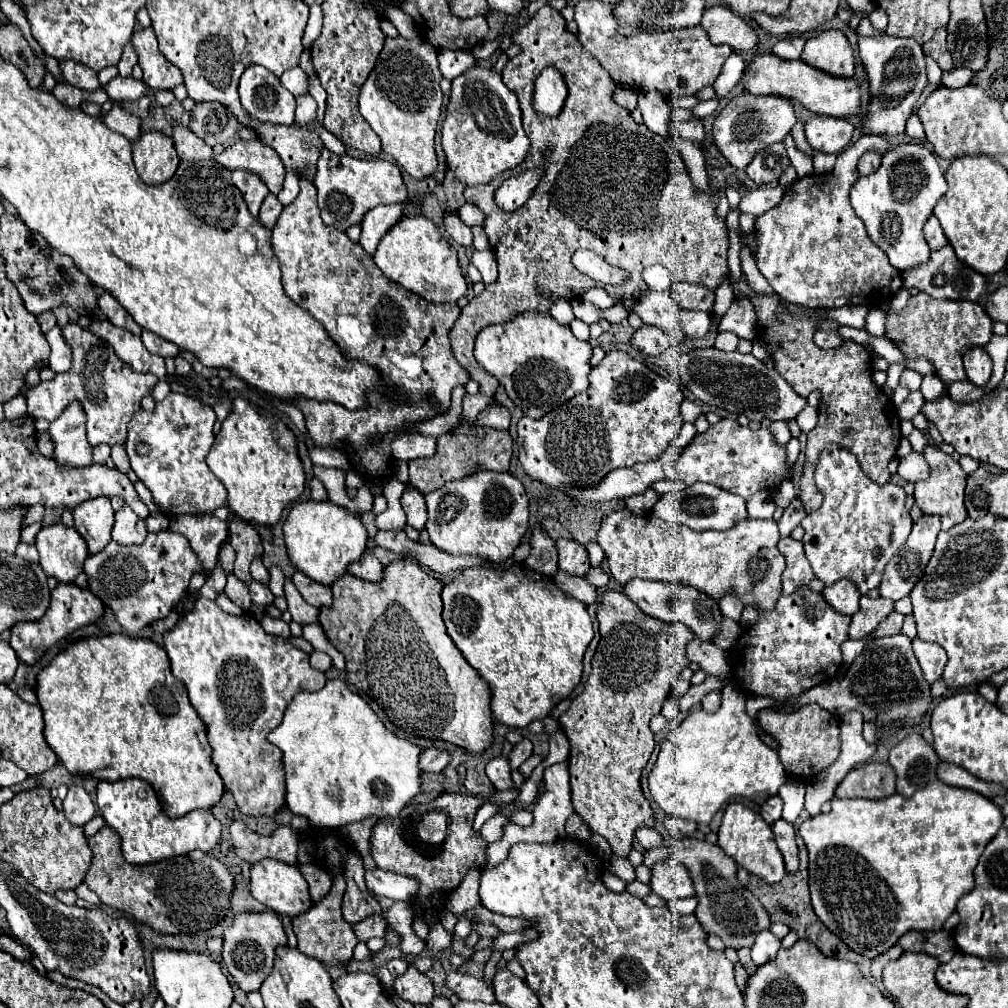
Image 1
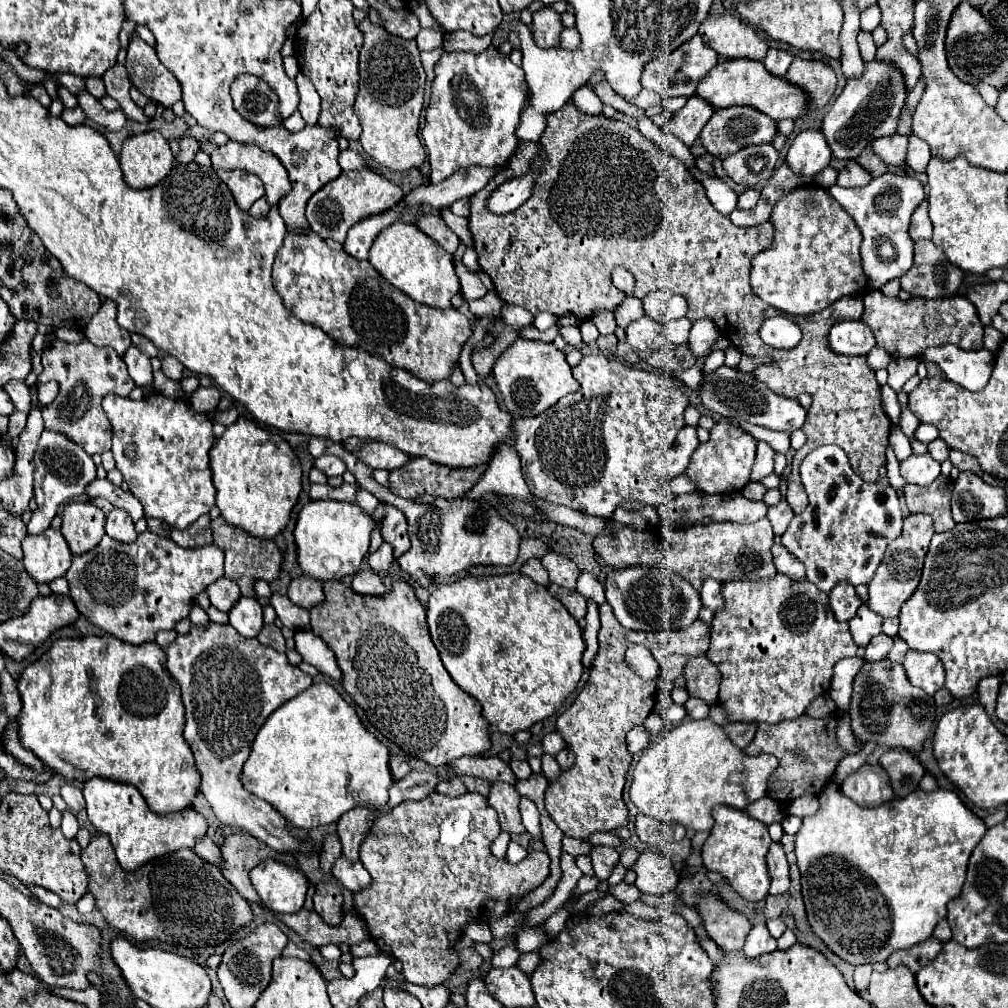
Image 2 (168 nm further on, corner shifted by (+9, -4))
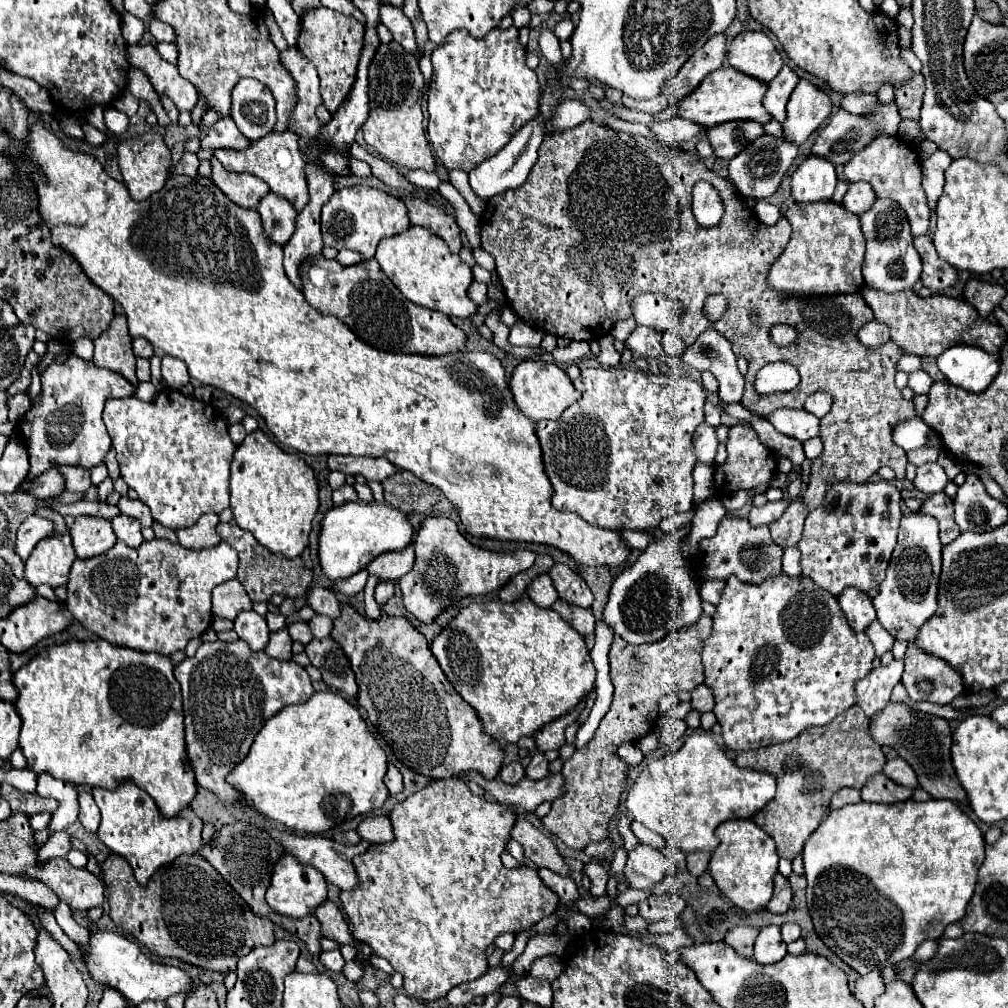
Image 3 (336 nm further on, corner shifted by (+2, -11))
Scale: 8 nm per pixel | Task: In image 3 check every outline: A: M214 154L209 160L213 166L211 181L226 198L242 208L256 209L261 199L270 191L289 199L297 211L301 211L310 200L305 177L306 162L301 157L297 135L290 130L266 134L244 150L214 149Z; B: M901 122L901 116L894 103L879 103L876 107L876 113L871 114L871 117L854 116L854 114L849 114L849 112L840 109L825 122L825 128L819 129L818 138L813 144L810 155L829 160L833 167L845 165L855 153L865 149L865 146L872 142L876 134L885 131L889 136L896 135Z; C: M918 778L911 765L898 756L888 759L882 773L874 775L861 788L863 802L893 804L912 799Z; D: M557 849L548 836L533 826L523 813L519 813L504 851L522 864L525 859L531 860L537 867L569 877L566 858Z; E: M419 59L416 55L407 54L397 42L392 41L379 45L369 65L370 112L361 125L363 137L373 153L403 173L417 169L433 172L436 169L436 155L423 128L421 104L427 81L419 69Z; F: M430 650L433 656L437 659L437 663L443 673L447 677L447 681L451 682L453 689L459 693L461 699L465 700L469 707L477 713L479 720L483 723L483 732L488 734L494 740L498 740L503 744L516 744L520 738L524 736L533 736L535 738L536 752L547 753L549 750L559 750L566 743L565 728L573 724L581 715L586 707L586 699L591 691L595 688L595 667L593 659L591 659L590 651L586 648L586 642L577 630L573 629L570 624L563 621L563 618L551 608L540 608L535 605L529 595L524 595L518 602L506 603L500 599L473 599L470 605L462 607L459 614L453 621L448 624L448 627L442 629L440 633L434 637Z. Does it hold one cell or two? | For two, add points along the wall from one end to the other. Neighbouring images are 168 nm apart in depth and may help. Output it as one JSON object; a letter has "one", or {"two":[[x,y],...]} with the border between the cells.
{"A":{"two":[[215,155],[214,157],[226,169],[254,174],[260,177],[270,190]]},"B":"one","C":{"two":[[881,773],[884,773],[893,781],[913,789]]},"D":{"two":[[510,837],[521,846],[522,853],[526,858]]},"E":"one","F":{"two":[[585,701],[582,700],[570,712],[545,723],[533,736]]}}

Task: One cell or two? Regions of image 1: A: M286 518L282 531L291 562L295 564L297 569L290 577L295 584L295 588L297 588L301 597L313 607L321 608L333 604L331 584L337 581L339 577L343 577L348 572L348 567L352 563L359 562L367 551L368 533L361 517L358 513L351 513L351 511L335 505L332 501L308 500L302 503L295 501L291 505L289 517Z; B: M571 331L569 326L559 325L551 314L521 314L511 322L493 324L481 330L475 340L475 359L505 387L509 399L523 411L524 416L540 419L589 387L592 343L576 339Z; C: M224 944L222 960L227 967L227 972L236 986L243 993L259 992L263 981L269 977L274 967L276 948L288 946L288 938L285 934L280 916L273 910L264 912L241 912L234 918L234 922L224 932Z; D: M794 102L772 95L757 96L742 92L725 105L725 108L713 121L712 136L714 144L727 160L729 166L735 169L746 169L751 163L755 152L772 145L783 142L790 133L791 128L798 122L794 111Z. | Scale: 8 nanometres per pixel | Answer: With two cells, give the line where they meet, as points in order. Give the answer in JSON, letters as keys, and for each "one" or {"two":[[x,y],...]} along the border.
{"A":{"two":[[297,570],[301,570],[318,582],[330,585]]},"B":"one","C":"one","D":"one"}

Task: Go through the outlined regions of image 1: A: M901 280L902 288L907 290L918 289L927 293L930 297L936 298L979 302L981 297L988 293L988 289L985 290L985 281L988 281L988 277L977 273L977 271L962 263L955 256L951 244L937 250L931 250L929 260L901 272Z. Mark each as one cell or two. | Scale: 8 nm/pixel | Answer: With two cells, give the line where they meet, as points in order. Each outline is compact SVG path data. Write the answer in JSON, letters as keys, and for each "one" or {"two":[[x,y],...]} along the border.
{"A":"one"}

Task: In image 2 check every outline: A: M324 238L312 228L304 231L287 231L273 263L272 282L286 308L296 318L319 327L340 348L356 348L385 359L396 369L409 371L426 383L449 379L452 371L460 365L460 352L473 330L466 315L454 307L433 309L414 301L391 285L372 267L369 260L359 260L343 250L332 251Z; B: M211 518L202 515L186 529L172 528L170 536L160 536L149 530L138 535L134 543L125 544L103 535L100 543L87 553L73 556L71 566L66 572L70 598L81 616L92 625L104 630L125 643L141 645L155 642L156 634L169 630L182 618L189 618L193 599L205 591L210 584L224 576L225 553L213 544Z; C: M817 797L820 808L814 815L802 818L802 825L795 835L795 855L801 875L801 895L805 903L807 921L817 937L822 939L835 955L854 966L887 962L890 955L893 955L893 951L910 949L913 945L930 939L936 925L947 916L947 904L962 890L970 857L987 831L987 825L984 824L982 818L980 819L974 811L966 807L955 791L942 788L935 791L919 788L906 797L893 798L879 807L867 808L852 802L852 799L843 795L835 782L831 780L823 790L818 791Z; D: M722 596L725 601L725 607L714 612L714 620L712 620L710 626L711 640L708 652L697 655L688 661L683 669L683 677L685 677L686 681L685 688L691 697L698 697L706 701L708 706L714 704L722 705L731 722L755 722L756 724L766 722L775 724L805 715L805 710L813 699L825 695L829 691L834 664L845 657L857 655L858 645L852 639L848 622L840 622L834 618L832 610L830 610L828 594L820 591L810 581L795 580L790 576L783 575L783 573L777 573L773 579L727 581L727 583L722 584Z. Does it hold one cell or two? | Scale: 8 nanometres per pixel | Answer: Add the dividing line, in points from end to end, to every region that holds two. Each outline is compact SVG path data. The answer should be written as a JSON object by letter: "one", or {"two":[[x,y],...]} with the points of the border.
{"A":"one","B":{"two":[[169,538],[185,548],[197,548],[209,543],[212,544]]},"C":"one","D":{"two":[[707,653],[707,656],[717,667],[721,675],[718,697],[716,699],[719,703]]}}

